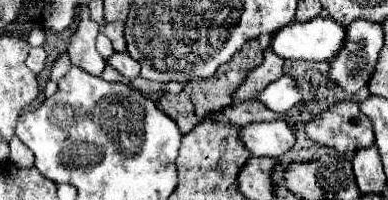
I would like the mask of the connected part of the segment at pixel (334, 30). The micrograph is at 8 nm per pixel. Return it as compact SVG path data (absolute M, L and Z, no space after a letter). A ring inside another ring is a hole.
M315 17L305 23L291 21L277 29L271 39L271 49L287 61L331 61L343 47L343 41L345 27L337 25L331 17Z

